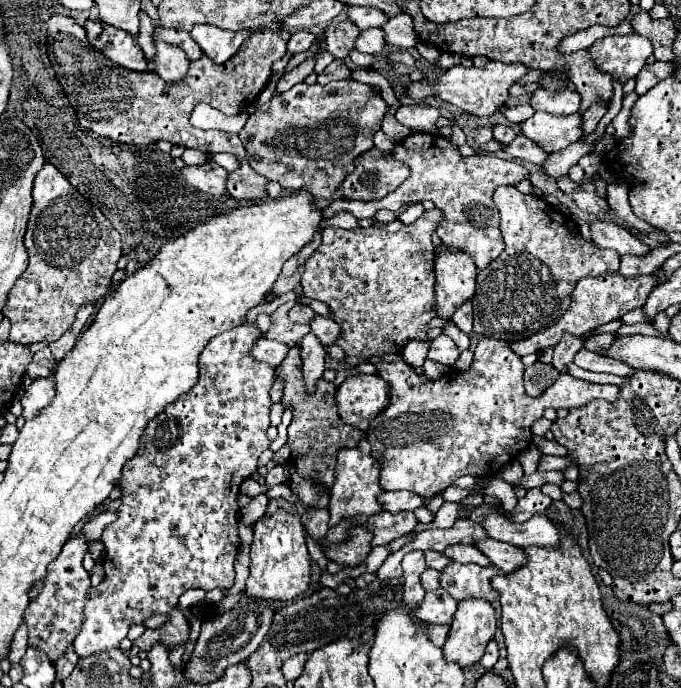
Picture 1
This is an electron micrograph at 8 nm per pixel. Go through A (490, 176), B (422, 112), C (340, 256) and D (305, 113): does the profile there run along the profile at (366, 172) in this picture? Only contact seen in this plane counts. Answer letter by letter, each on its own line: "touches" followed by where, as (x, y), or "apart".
A: touches (379, 198)
B: apart
C: apart
D: touches (348, 175)

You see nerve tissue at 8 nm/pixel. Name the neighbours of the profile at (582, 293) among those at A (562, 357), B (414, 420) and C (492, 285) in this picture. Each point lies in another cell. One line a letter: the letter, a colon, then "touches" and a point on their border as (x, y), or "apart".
A: touches (568, 334)
B: touches (513, 350)
C: touches (565, 310)

